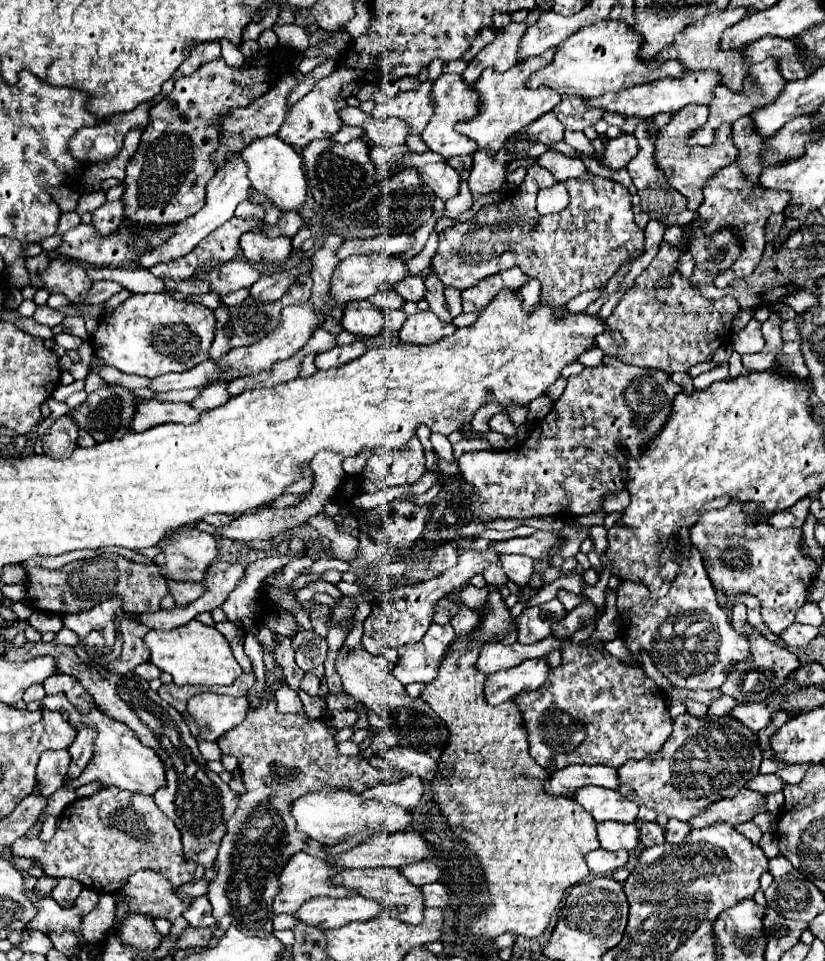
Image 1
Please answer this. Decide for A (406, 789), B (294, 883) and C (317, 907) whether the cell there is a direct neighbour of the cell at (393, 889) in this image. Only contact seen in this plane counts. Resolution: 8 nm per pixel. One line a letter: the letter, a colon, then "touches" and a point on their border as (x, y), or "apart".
A: apart
B: touches (340, 885)
C: touches (371, 899)

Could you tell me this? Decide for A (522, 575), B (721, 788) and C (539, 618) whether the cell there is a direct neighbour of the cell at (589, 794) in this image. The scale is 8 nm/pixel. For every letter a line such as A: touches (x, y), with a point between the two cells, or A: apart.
A: apart
B: touches (627, 798)
C: apart

